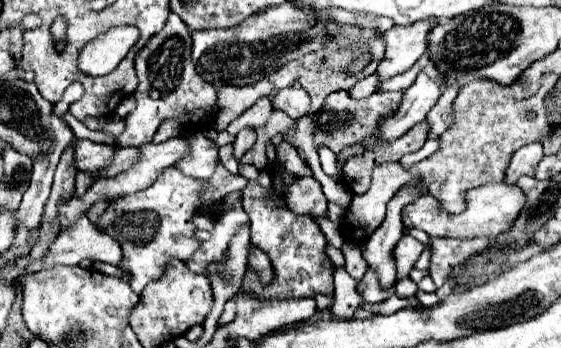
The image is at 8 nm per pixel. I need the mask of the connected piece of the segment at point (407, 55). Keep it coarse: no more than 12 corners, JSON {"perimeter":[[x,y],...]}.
{"perimeter":[[437,20],[385,32],[381,80],[409,70],[427,52]]}

